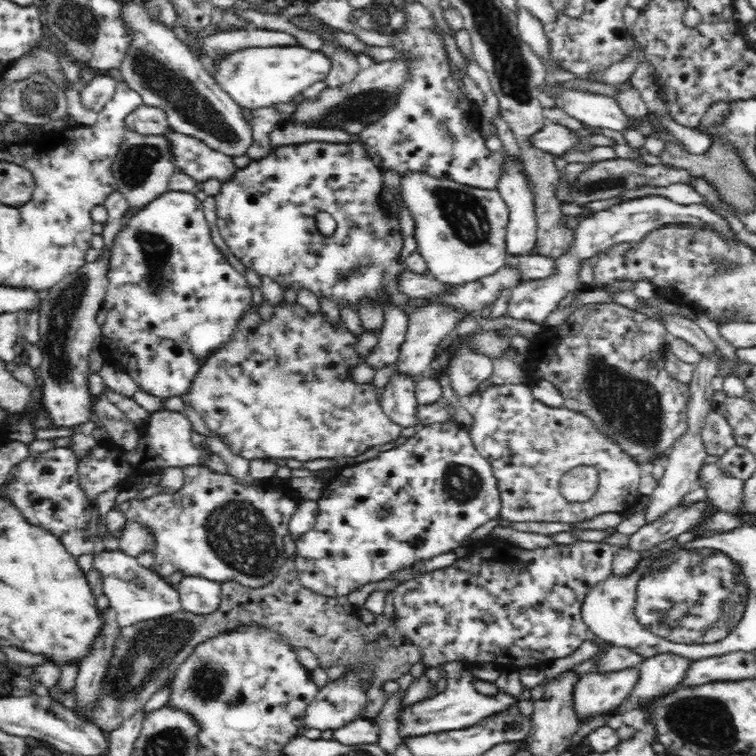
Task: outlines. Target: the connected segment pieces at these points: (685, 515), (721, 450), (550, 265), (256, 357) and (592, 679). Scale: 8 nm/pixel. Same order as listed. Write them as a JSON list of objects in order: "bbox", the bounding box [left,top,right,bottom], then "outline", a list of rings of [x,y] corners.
[{"bbox":[625,501,713,553],"outline":[[[705,501],[672,508],[656,522],[643,525],[637,532],[629,536],[630,539],[625,548],[640,553],[652,546],[658,546],[662,542],[674,540],[682,532],[690,531],[706,513],[713,510],[713,506],[709,506]]]},{"bbox":[702,409,736,458],"outline":[[[714,409],[706,416],[702,431],[706,455],[721,458],[729,449],[736,446],[736,440],[732,436],[732,426]]]},{"bbox":[506,253,558,281],"outline":[[[529,253],[517,256],[508,255],[506,264],[520,269],[522,281],[545,279],[558,274],[558,259],[554,257],[532,256]]]},{"bbox":[186,300,401,461],"outline":[[[262,300],[260,304],[249,304],[249,307],[242,313],[236,321],[232,334],[222,346],[214,348],[212,352],[208,352],[205,359],[201,361],[197,368],[194,378],[192,378],[188,387],[186,398],[194,410],[201,416],[208,430],[212,430],[220,436],[232,454],[238,454],[252,459],[288,459],[308,461],[315,458],[345,458],[357,457],[371,448],[377,448],[387,443],[396,442],[401,434],[401,426],[392,422],[384,412],[380,402],[380,393],[383,389],[376,388],[374,384],[358,384],[352,378],[352,370],[358,364],[366,362],[366,355],[360,355],[360,351],[356,349],[358,346],[359,336],[355,332],[350,331],[344,321],[340,318],[336,322],[332,322],[324,312],[308,312],[302,304],[294,302],[278,302],[278,304],[270,304],[268,300]]]},{"bbox":[572,668,638,723],"outline":[[[638,668],[579,675],[572,690],[572,707],[580,723],[614,713],[638,682]]]}]

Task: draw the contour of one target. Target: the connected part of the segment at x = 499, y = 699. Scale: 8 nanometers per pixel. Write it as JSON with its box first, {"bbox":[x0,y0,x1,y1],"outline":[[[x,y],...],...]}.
{"bbox":[400,662,519,737],"outline":[[[446,662],[442,665],[447,672],[448,682],[444,692],[436,693],[434,698],[417,703],[400,713],[400,737],[406,735],[424,734],[450,729],[463,729],[478,724],[484,718],[502,710],[516,706],[519,702],[516,696],[508,692],[496,691],[494,696],[487,696],[474,689],[473,676],[465,662]]]}

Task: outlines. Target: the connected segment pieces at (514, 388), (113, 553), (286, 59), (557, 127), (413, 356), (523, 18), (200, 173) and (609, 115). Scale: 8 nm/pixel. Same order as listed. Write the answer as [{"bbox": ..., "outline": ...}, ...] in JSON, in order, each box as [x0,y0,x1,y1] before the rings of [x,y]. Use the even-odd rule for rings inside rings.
[{"bbox":[469,383,645,524],"outline":[[[487,383],[480,390],[479,404],[472,408],[474,412],[473,424],[469,430],[471,440],[474,442],[476,449],[480,451],[480,455],[488,459],[490,462],[493,475],[497,480],[497,489],[499,490],[499,497],[501,498],[499,518],[509,520],[510,522],[562,522],[562,524],[574,524],[594,518],[598,514],[604,514],[604,512],[625,512],[633,508],[640,502],[643,494],[639,491],[639,480],[641,479],[642,473],[645,469],[642,464],[636,461],[636,457],[633,457],[631,453],[624,451],[619,444],[619,441],[612,435],[612,433],[604,432],[603,429],[599,428],[596,421],[592,419],[587,413],[576,411],[568,407],[564,407],[561,404],[551,405],[538,400],[533,395],[533,390],[529,385],[525,384],[496,384]],[[575,466],[595,466],[599,471],[599,487],[596,489],[594,496],[590,497],[585,501],[568,501],[564,495],[560,492],[560,481],[561,478],[571,468]]]},{"bbox":[92,548,182,627],"outline":[[[120,548],[117,550],[104,549],[100,554],[92,555],[92,567],[99,572],[103,582],[103,594],[108,597],[109,605],[116,609],[116,617],[118,617],[120,627],[128,626],[136,621],[157,619],[182,609],[177,589],[152,569],[140,565],[134,555],[130,555]]]},{"bbox":[214,45,331,109],"outline":[[[302,45],[298,46],[245,46],[232,52],[220,53],[214,60],[214,80],[217,85],[234,100],[240,108],[270,108],[289,109],[290,104],[298,94],[310,88],[316,82],[322,82],[328,74],[331,60],[321,51],[310,50]]]},{"bbox":[527,122,579,156],"outline":[[[546,122],[536,132],[527,136],[527,142],[534,148],[552,156],[562,156],[577,148],[579,141],[573,131],[562,124]]]},{"bbox":[395,305,470,378],"outline":[[[440,305],[424,306],[422,309],[417,309],[414,312],[410,311],[408,313],[405,341],[402,343],[399,357],[395,362],[395,372],[414,378],[426,375],[430,363],[436,358],[436,348],[438,344],[453,331],[456,321],[462,315],[470,315],[470,313],[456,312],[446,307],[440,307]]]},{"bbox":[517,8,559,68],"outline":[[[519,8],[517,15],[517,29],[519,30],[519,35],[521,40],[529,46],[531,52],[536,53],[545,66],[551,66],[552,68],[559,68],[557,64],[553,64],[547,56],[547,40],[543,33],[543,24],[532,18],[528,12],[523,8]]]},{"bbox":[164,130,236,183],"outline":[[[170,130],[164,134],[172,153],[173,164],[182,173],[192,176],[197,183],[204,183],[211,178],[219,183],[228,180],[236,172],[233,158],[210,148],[203,140]]]},{"bbox":[537,79,627,132],"outline":[[[544,79],[537,89],[552,98],[556,108],[588,126],[621,132],[627,125],[625,114],[615,98],[578,89],[570,81],[548,82]]]}]

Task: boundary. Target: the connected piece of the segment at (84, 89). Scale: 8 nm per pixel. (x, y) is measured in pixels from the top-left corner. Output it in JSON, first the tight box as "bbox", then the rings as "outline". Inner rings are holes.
{"bbox":[79,72,120,112],"outline":[[[115,72],[95,76],[88,84],[79,87],[80,98],[84,106],[100,112],[104,105],[114,96],[120,78]]]}

